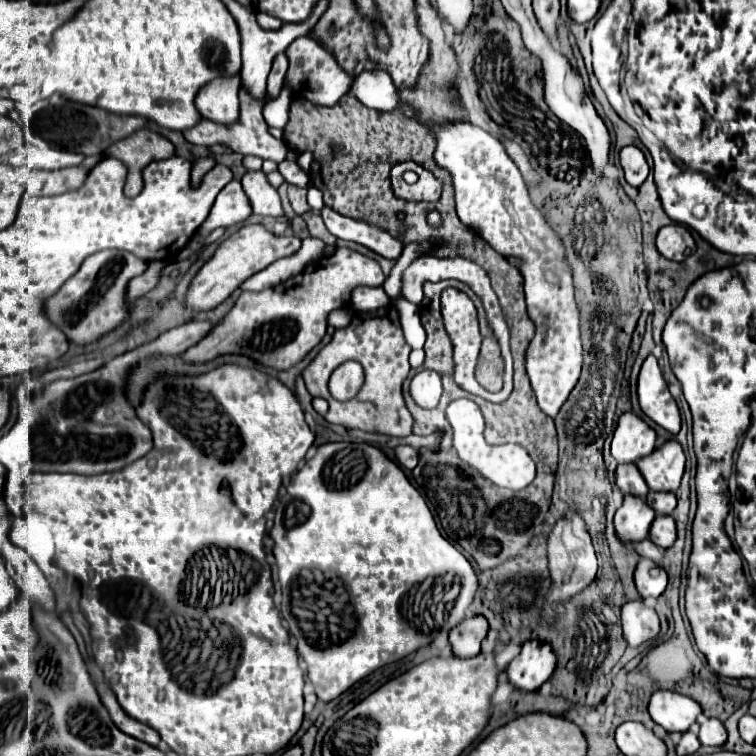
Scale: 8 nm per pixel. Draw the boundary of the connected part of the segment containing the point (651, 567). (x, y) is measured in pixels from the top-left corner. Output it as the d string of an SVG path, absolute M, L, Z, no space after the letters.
M641 558L635 568L635 586L643 600L655 600L663 594L667 586L667 572L655 566L655 562Z

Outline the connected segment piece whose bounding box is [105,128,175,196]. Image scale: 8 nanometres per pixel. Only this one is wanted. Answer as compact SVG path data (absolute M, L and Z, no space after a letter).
M143 128L131 136L115 142L113 146L109 146L105 154L115 156L117 160L121 160L127 166L129 174L127 174L125 194L137 196L143 188L143 182L139 182L141 170L153 160L171 158L175 154L175 146L165 136L161 136L149 128Z

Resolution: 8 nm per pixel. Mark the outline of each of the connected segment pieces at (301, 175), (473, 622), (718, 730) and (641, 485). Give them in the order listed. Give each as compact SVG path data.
M283 160L283 162L279 164L279 172L285 176L285 180L287 180L289 184L295 184L295 186L301 186L301 188L307 188L307 184L309 184L307 174L297 166L297 162Z
M481 614L463 618L451 632L449 642L453 646L453 654L459 658L471 658L481 652L481 642L487 636L487 620Z
M707 718L707 722L701 724L699 740L705 746L723 746L727 740L727 730L725 730L723 722L717 718Z
M631 462L631 464L619 464L617 466L617 486L625 492L625 494L637 494L641 498L645 498L645 494L649 492L639 468Z

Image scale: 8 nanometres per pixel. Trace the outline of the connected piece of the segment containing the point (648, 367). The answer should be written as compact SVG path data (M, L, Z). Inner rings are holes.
M653 354L647 356L639 372L639 404L641 410L659 426L669 430L671 434L679 432L681 428L679 408L667 390L667 382Z

